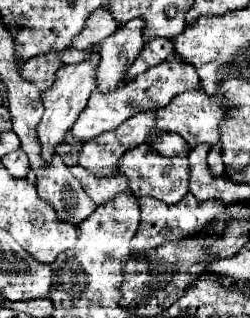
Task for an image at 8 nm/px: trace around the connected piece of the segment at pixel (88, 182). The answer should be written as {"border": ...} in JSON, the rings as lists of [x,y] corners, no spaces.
{"border":[[[71,164],[73,174],[79,178],[83,190],[87,192],[87,196],[95,202],[95,204],[105,204],[111,202],[115,196],[119,194],[133,194],[129,190],[129,180],[125,178],[125,174],[117,174],[113,178],[99,178],[95,174],[85,172],[83,168],[79,168],[79,164]]]}

